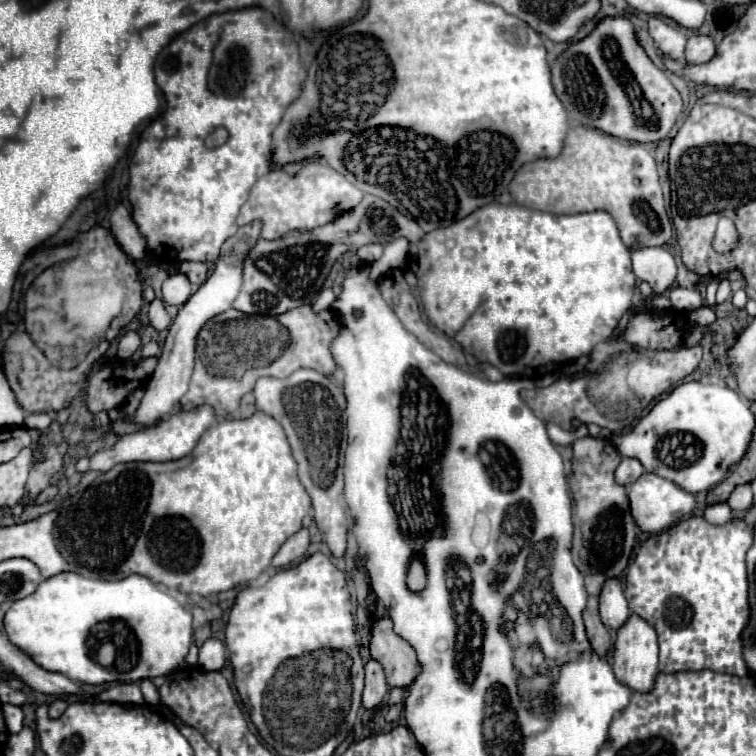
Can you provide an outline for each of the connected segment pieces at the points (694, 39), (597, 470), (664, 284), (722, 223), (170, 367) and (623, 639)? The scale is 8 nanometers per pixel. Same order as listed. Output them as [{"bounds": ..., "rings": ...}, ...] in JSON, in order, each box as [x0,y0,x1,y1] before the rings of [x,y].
[{"bounds":[685,34,715,62],"rings":[[[691,34],[687,40],[685,60],[687,62],[707,62],[715,56],[715,42],[707,34]]]},{"bounds":[569,436,635,656],"rings":[[[593,436],[577,438],[573,442],[573,474],[569,480],[573,500],[575,500],[575,512],[573,512],[573,526],[575,526],[575,542],[573,542],[573,560],[579,572],[585,578],[587,588],[587,608],[583,612],[587,638],[593,646],[593,650],[599,656],[605,656],[609,650],[609,632],[603,626],[597,604],[599,594],[609,578],[621,578],[627,562],[631,558],[633,546],[635,546],[635,520],[629,510],[629,498],[627,488],[615,482],[615,470],[621,462],[621,454],[617,452],[615,444],[611,440],[599,440]]]},{"bounds":[631,248,677,294],"rings":[[[665,248],[631,250],[631,258],[635,276],[647,282],[655,294],[663,294],[675,286],[677,264]]]},{"bounds":[713,218,737,252],"rings":[[[725,218],[719,220],[713,244],[715,244],[717,252],[729,252],[731,248],[735,248],[735,244],[737,244],[737,230],[735,230],[731,220],[725,220]]]},{"bounds":[131,222,261,428],"rings":[[[251,222],[247,226],[241,226],[237,230],[235,236],[231,236],[223,248],[221,248],[221,256],[215,264],[215,270],[213,274],[205,280],[205,284],[199,286],[199,290],[183,304],[183,308],[179,310],[175,322],[171,324],[169,328],[169,336],[165,340],[165,346],[163,346],[163,354],[159,358],[159,364],[151,376],[151,380],[147,382],[147,388],[145,388],[145,396],[137,408],[137,412],[133,414],[131,422],[137,424],[139,428],[153,428],[157,426],[161,420],[165,420],[175,404],[181,400],[181,396],[187,392],[187,384],[189,384],[189,378],[191,378],[191,372],[193,372],[193,360],[195,360],[195,338],[197,338],[197,332],[201,330],[201,326],[225,312],[231,308],[233,300],[237,298],[239,294],[239,288],[241,288],[241,272],[243,272],[243,260],[247,256],[247,252],[255,246],[255,242],[259,240],[259,234],[261,234],[261,224],[259,222]]]},{"bounds":[613,614,659,692],"rings":[[[631,614],[625,626],[621,626],[617,632],[617,642],[615,642],[615,652],[613,652],[613,674],[617,676],[621,684],[629,686],[633,692],[651,692],[655,678],[659,674],[657,656],[659,656],[659,646],[657,646],[655,630],[645,620]]]}]

